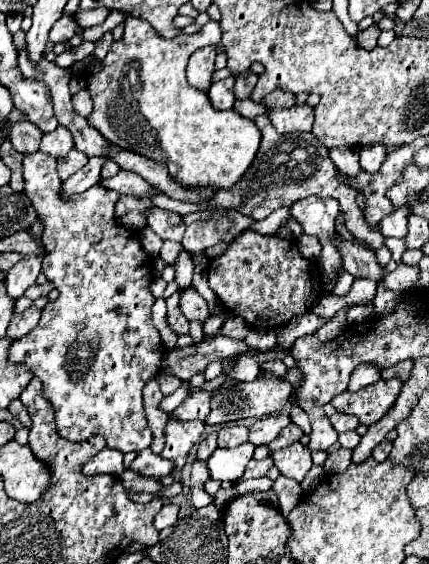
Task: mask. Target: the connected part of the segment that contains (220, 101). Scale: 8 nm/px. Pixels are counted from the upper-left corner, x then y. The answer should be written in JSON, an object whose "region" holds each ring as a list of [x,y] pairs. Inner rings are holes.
{"region":[[[226,78],[220,82],[214,82],[212,88],[208,90],[208,98],[216,110],[230,110],[236,102],[234,96],[234,78]]]}

